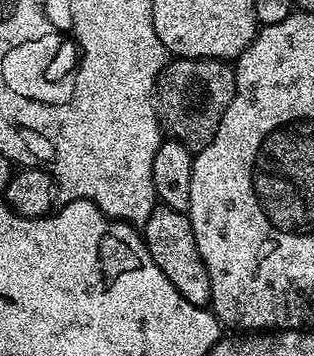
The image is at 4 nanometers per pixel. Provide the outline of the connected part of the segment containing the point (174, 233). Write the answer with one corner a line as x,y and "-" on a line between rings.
157,205
143,224
143,237
147,252
151,252
151,260
155,260
155,264
159,264
159,272
163,272
163,276
175,284
179,296
183,296
183,300
191,300
191,304
196,306
208,307
213,301
211,276
207,276
207,268
199,256
188,213

